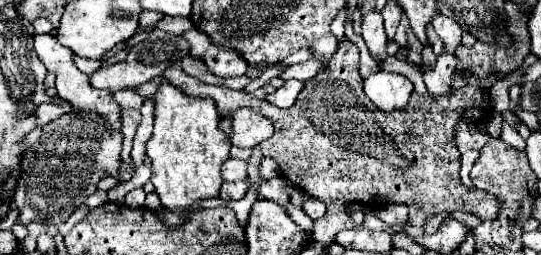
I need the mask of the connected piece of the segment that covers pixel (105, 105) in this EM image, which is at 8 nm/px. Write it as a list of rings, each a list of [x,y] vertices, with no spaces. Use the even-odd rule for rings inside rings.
[[[33,34],[33,42],[35,42],[35,52],[39,56],[39,60],[47,66],[49,72],[53,72],[57,76],[57,94],[59,98],[65,98],[73,104],[73,110],[85,110],[85,112],[97,112],[101,114],[107,122],[109,122],[109,130],[119,130],[121,128],[121,108],[119,104],[111,98],[111,92],[107,90],[95,90],[89,86],[89,76],[83,74],[77,66],[75,66],[75,54],[61,46],[61,42],[57,42],[57,38],[53,34]]]

